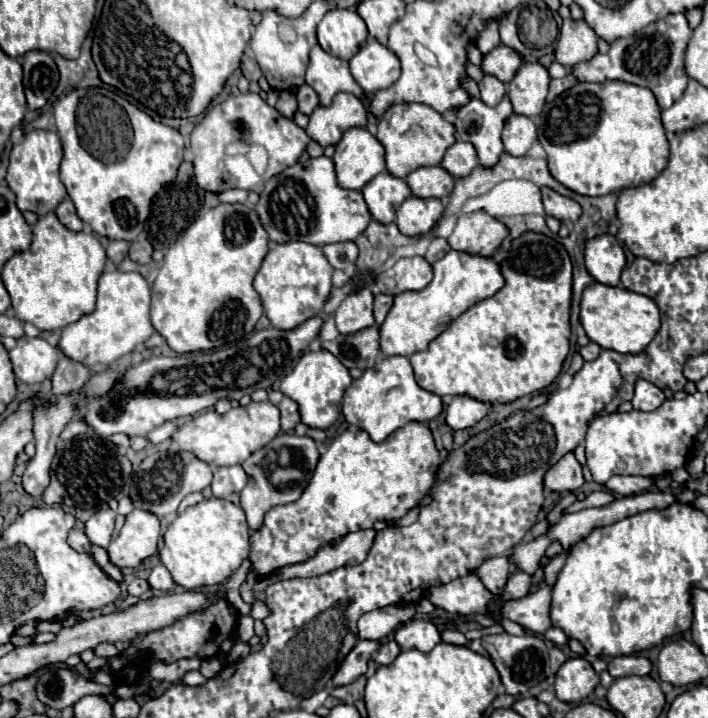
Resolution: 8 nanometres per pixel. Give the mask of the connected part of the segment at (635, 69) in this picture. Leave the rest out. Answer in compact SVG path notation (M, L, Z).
M672 14L668 18L656 20L642 30L618 38L610 44L610 50L606 54L596 54L588 62L580 62L574 66L572 74L578 82L606 82L606 80L622 80L628 84L650 88L658 100L658 106L670 108L676 100L682 98L684 86L688 84L688 76L682 70L682 76L678 76L678 70L682 66L686 44L692 36L692 28L688 26L688 20L684 14Z

